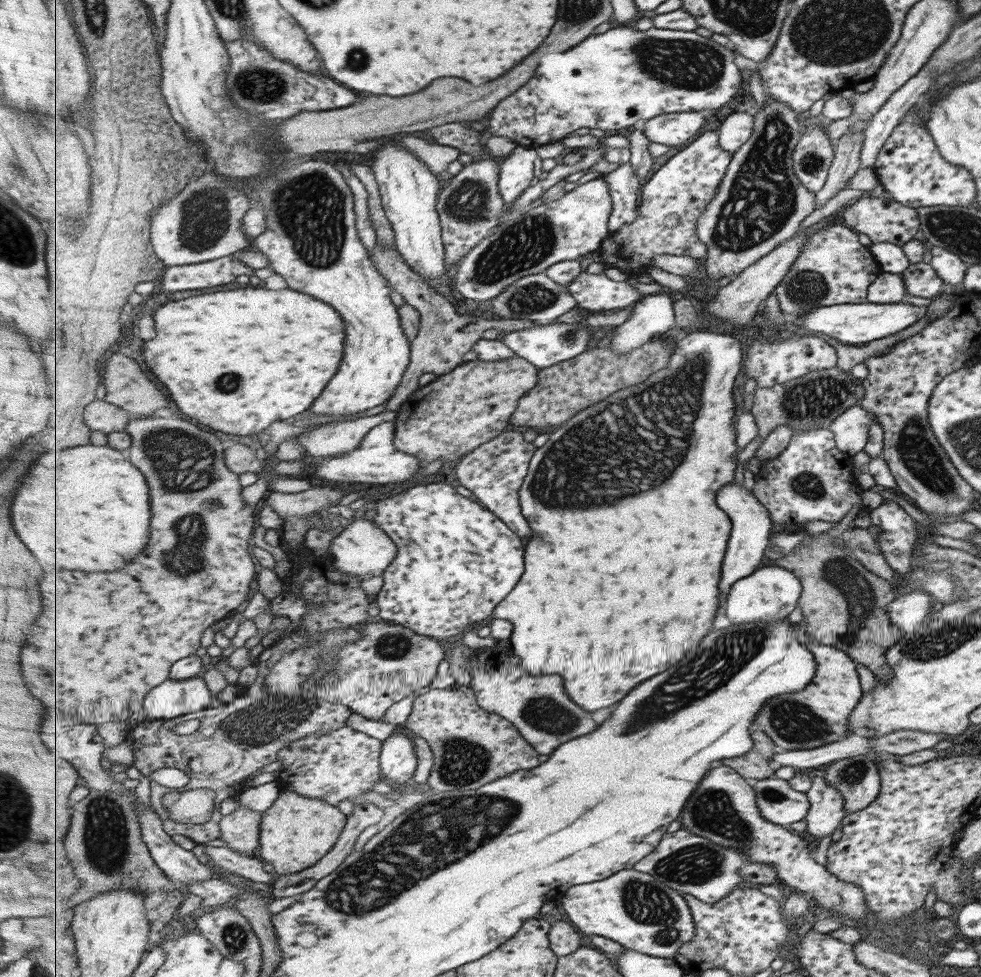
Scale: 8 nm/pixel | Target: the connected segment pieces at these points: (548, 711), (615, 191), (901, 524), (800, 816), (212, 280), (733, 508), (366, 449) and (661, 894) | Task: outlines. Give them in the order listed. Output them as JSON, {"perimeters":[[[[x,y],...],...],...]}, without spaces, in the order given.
{"perimeters":[[[[510,639],[495,640],[492,647],[474,649],[464,664],[463,670],[472,677],[471,686],[476,690],[478,702],[485,710],[500,714],[513,723],[523,738],[541,755],[553,754],[561,744],[597,730],[593,714],[577,706],[567,696],[561,676],[534,677],[521,666],[521,659],[514,649]]],[[[631,163],[620,164],[616,169],[607,173],[604,179],[612,190],[614,209],[610,221],[610,232],[618,233],[623,226],[631,224],[640,213],[639,188],[643,182]]],[[[888,499],[882,500],[879,506],[868,512],[868,515],[872,524],[880,528],[874,541],[885,562],[899,574],[910,572],[911,554],[920,538],[920,530],[915,527],[917,522],[911,519],[899,504]]],[[[767,778],[749,782],[756,791],[757,807],[761,808],[761,815],[767,821],[787,827],[808,817],[811,803],[807,793],[793,790],[784,779]]],[[[229,255],[209,262],[169,267],[165,271],[161,284],[169,292],[203,290],[203,288],[235,282],[239,276],[250,277],[252,273],[251,268],[233,255]]],[[[735,480],[723,486],[718,492],[719,506],[732,518],[732,537],[729,542],[729,554],[725,556],[725,574],[721,580],[721,606],[727,602],[727,596],[735,582],[753,574],[763,564],[765,549],[769,548],[770,537],[774,534],[774,522],[769,509],[756,497],[755,492],[745,486],[735,484]]],[[[396,421],[384,422],[368,432],[362,445],[351,452],[321,459],[320,461],[312,458],[310,463],[314,474],[325,481],[340,482],[359,482],[389,484],[389,482],[405,482],[417,477],[419,472],[420,460],[416,456],[411,456],[401,452],[394,445],[394,434],[396,431]]],[[[635,868],[621,870],[601,882],[573,886],[560,898],[563,900],[564,912],[579,931],[589,936],[593,934],[605,936],[619,942],[626,949],[649,954],[649,956],[673,958],[683,945],[695,938],[696,922],[692,915],[692,908],[684,895],[673,890],[667,883],[659,881],[652,874],[639,872]]]]}

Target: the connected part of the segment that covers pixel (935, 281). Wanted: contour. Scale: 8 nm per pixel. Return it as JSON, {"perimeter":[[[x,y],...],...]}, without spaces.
{"perimeter":[[[925,262],[911,264],[901,274],[906,293],[919,298],[935,298],[940,294],[942,281]]]}

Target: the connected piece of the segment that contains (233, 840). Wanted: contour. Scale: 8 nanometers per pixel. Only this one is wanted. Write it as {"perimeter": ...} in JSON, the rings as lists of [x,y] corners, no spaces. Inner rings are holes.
{"perimeter":[[[242,804],[221,822],[221,839],[241,853],[251,854],[259,848],[262,816]]]}

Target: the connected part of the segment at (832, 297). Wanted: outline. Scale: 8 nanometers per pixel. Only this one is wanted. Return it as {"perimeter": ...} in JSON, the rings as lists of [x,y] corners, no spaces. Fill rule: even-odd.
{"perimeter":[[[837,220],[811,235],[775,294],[783,313],[798,320],[809,312],[813,313],[815,308],[865,303],[867,287],[881,272],[869,245],[863,246],[858,241],[858,232]]]}

